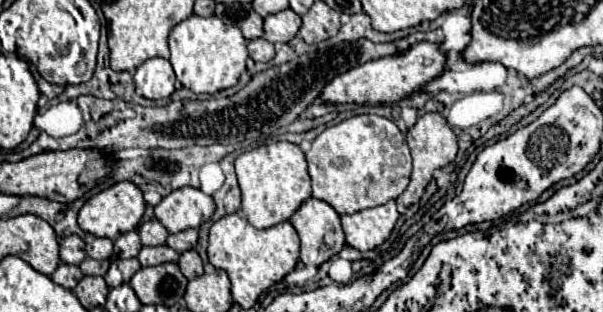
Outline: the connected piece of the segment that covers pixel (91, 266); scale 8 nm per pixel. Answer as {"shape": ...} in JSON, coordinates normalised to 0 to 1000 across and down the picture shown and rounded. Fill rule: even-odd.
{"shape":[[[139,830],[133,843],[133,862],[139,881],[176,881],[179,869],[179,837],[161,837],[159,830]]]}

